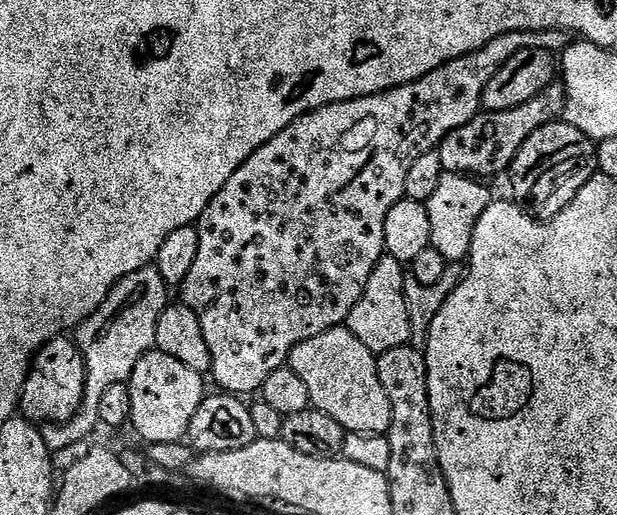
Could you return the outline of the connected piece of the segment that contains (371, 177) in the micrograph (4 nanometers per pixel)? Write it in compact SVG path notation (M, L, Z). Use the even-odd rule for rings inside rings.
M543 30L541 34L527 34L526 32L510 32L506 36L498 36L498 40L490 40L482 48L462 56L458 60L450 60L442 68L430 72L413 82L402 84L393 90L387 90L381 94L371 94L365 98L355 98L345 102L335 102L326 108L312 110L309 114L303 114L294 124L290 124L274 140L270 140L246 164L226 180L222 192L212 198L212 203L204 211L204 217L198 223L200 231L200 247L198 248L198 260L194 260L194 268L186 276L182 287L183 305L189 306L200 318L200 323L206 336L206 344L212 353L211 377L216 377L216 382L221 391L237 396L249 396L255 392L263 391L264 381L276 370L285 369L294 347L318 336L327 330L333 330L335 326L344 326L347 323L354 304L362 296L366 284L372 279L376 271L376 265L385 257L384 229L386 220L390 216L390 208L398 204L405 197L407 177L414 162L424 153L435 151L443 142L445 136L462 128L471 118L481 113L484 93L494 80L494 76L509 62L515 54L523 50L551 50L563 52L570 45L570 34L567 30Z

